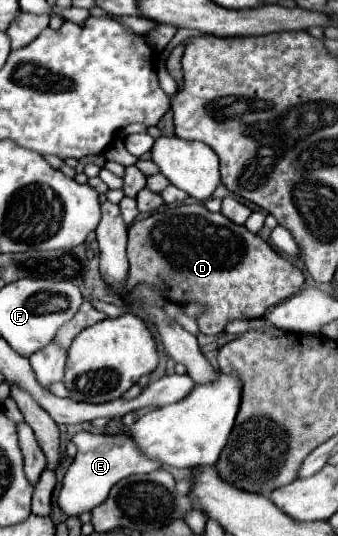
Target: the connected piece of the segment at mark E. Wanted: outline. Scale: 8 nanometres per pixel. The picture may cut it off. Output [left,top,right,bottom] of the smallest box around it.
[58,432,160,516]

